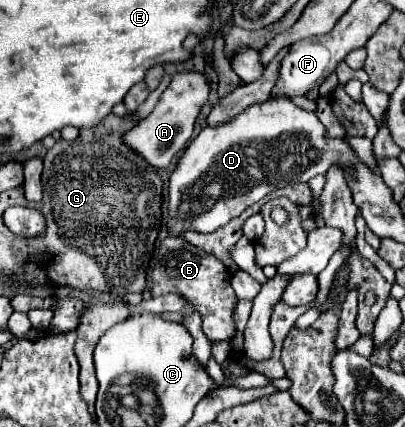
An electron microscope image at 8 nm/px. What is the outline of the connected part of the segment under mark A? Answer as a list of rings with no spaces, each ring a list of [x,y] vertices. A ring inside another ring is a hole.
[[[198,71],[174,73],[168,89],[162,93],[152,113],[124,135],[126,143],[136,153],[140,153],[150,165],[154,165],[158,171],[166,169],[172,157],[180,149],[184,149],[184,145],[190,141],[194,119],[200,113],[200,107],[206,103],[208,93],[210,93],[210,79],[206,73],[198,73]]]

